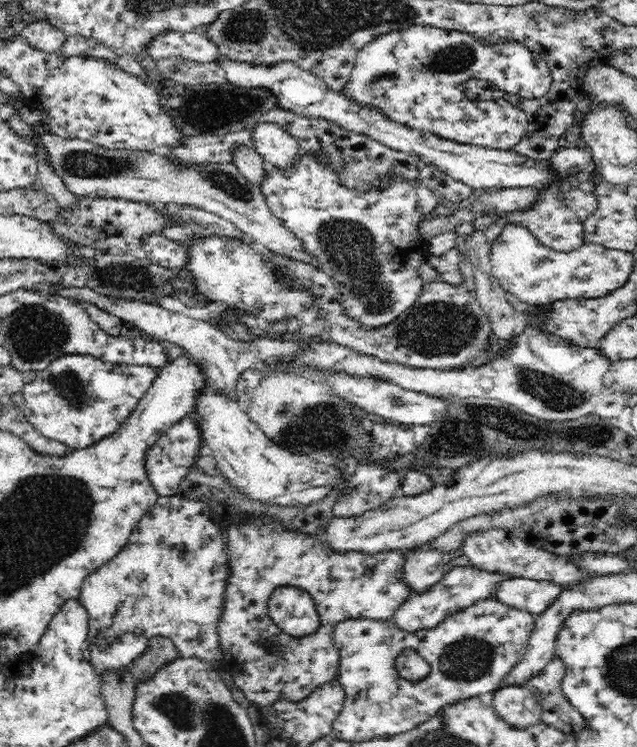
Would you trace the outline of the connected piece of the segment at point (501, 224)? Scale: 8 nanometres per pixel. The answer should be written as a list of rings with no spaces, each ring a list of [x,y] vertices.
[[[552,185],[549,189],[545,192],[545,195],[539,200],[539,205],[534,206],[528,212],[516,212],[516,214],[510,214],[510,216],[506,216],[504,218],[498,218],[497,222],[493,225],[488,226],[484,233],[486,235],[486,241],[488,244],[492,246],[496,240],[499,239],[499,236],[503,234],[503,230],[506,227],[518,227],[518,228],[526,228],[531,235],[534,235],[540,244],[544,245],[545,247],[554,249],[558,252],[572,252],[576,249],[579,249],[581,246],[584,246],[584,243],[587,241],[585,240],[585,230],[584,224],[574,215],[573,210],[570,210],[568,207],[564,206],[564,204],[560,203],[552,192],[556,190],[556,187],[562,186],[554,186]]]

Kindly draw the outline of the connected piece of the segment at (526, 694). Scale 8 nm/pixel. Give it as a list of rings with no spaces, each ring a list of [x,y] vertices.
[[[509,686],[492,694],[498,716],[518,730],[528,730],[543,722],[543,708],[528,687]]]

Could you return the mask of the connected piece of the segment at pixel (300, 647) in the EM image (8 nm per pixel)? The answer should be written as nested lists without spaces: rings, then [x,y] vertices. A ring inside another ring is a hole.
[[[268,518],[230,527],[228,534],[230,576],[224,590],[224,612],[218,629],[224,666],[232,672],[235,684],[252,703],[270,706],[280,701],[298,703],[308,699],[317,688],[337,678],[340,653],[333,641],[336,624],[350,619],[390,621],[398,607],[415,595],[406,581],[408,558],[400,549],[373,555],[357,552],[336,554],[324,550],[316,539],[288,531]],[[281,587],[297,587],[312,596],[322,620],[316,634],[298,639],[276,627],[269,615],[269,602],[272,594]]]

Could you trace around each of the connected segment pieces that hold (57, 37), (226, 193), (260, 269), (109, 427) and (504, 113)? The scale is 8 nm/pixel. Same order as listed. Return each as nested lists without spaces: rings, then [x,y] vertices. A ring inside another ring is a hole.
[[[45,19],[27,24],[20,33],[28,46],[45,53],[59,53],[67,37],[63,30]]]
[[[43,130],[41,140],[52,157],[57,173],[76,196],[122,196],[161,206],[202,209],[232,222],[258,247],[310,263],[308,255],[301,250],[300,241],[273,214],[262,187],[252,184],[235,163],[183,162],[174,154],[169,156],[167,151],[161,150],[111,150],[92,141],[62,138]]]
[[[222,237],[200,239],[188,246],[190,260],[187,270],[193,272],[196,288],[210,301],[225,301],[231,308],[251,312],[254,317],[267,320],[284,320],[306,310],[310,304],[310,295],[296,289],[286,289],[280,285],[272,273],[272,267],[266,265],[261,251],[248,247],[240,241],[230,241]]]
[[[68,353],[57,357],[44,370],[37,371],[35,380],[23,386],[23,413],[44,436],[59,440],[72,449],[86,448],[119,430],[120,425],[139,406],[160,370],[158,365],[110,364],[89,354]]]
[[[415,26],[379,36],[359,52],[356,64],[343,88],[338,92],[345,100],[354,103],[361,111],[377,112],[389,124],[398,124],[414,131],[429,132],[444,140],[458,144],[472,144],[483,148],[511,150],[521,142],[529,122],[523,109],[515,108],[508,100],[468,100],[465,84],[478,79],[492,82],[506,93],[525,100],[545,96],[551,88],[551,70],[548,63],[536,53],[518,43],[482,46],[470,35],[458,31],[444,31],[432,27]]]

